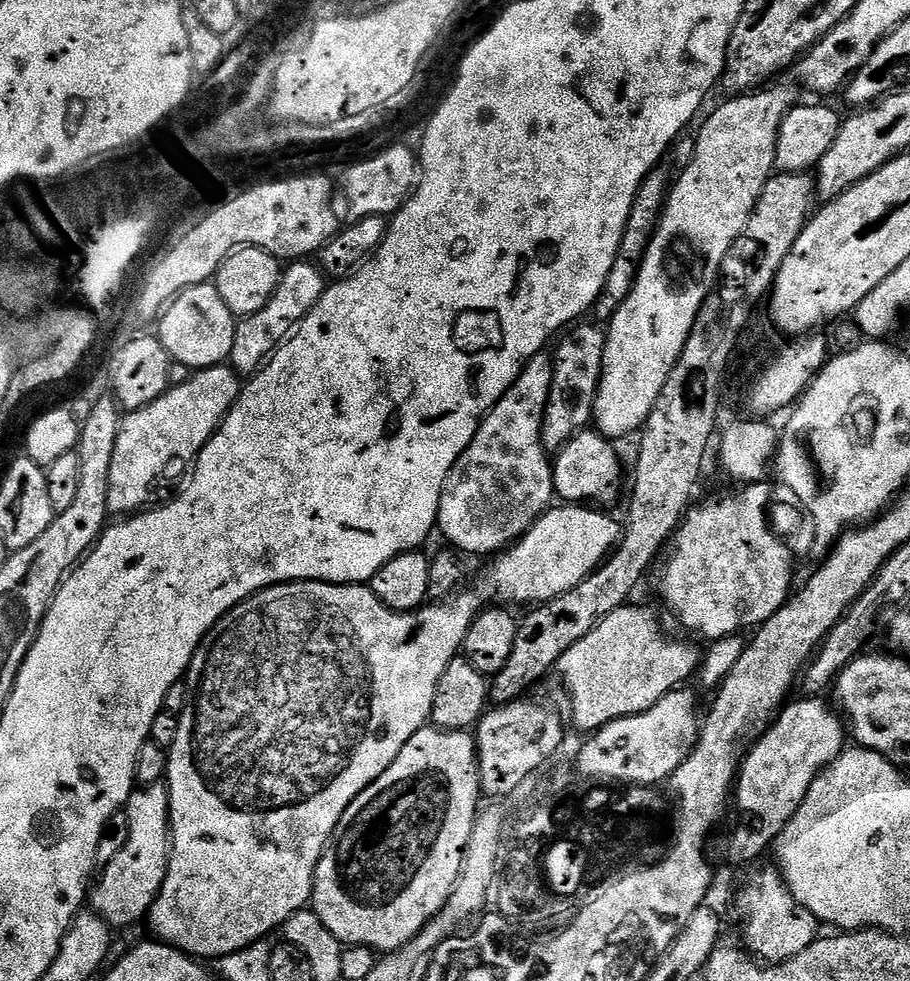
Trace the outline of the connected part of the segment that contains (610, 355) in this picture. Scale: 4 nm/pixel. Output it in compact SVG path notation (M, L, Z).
M773 83L767 90L753 90L747 94L733 95L731 98L728 98L728 101L721 108L716 108L709 114L708 121L700 128L700 133L694 136L696 149L694 150L693 161L683 165L681 172L684 173L681 176L679 173L675 177L668 194L668 199L664 205L664 211L660 214L660 225L656 228L656 233L652 235L652 241L649 242L648 249L644 252L637 267L634 286L630 290L626 302L622 302L620 309L612 315L611 320L607 321L606 335L604 338L604 357L602 358L602 374L600 375L600 385L598 386L596 405L594 406L592 415L594 417L595 431L599 432L602 436L608 437L613 442L620 442L623 436L628 436L631 432L633 434L639 433L643 429L644 421L647 420L650 410L654 406L654 402L658 402L658 394L662 394L662 386L666 386L666 378L670 378L670 370L674 370L674 366L686 346L686 338L690 338L690 330L698 318L700 307L704 305L704 299L708 297L709 292L713 291L716 277L720 275L722 258L726 258L726 250L730 250L730 246L734 246L734 242L742 234L742 230L746 230L746 222L750 222L750 214L762 194L762 186L766 186L768 179L774 175L778 130L782 126L784 116L791 108L796 107L798 103L798 97L796 97L797 85L795 83L792 83L793 85L775 84Z

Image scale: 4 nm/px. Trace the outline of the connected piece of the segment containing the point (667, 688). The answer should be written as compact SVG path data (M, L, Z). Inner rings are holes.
M625 606L614 610L606 618L602 618L586 634L586 638L578 638L566 654L556 663L555 671L560 672L560 680L568 691L568 700L572 703L572 720L576 728L583 734L591 734L604 725L618 718L626 718L634 714L642 714L650 710L666 694L677 691L699 669L702 659L701 649L692 644L675 644L672 640L664 640L664 632L660 629L660 620L648 608L632 608Z

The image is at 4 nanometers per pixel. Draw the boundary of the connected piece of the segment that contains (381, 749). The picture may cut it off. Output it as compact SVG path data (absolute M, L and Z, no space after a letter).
M588 506L560 507L564 508L550 507L543 516L537 518L523 537L501 551L492 560L493 564L477 578L476 589L473 592L461 591L447 602L417 608L415 612L395 612L374 595L371 587L362 584L323 584L320 580L302 580L294 584L275 584L272 588L263 588L261 592L227 612L208 631L188 667L188 705L179 715L178 738L174 738L174 746L167 749L168 803L178 806L178 822L172 826L172 857L168 859L168 873L164 885L158 898L152 903L152 911L146 917L147 923L152 923L152 932L156 935L153 937L157 941L179 948L193 958L219 958L263 941L275 928L276 931L283 929L284 923L311 901L312 879L316 867L336 835L336 827L342 814L350 806L350 802L354 802L354 798L358 798L362 790L369 788L391 766L394 758L402 754L402 746L406 746L406 742L410 742L410 738L414 738L414 734L418 734L418 730L431 721L438 682L446 666L450 666L452 659L463 649L466 630L470 630L474 617L485 606L496 601L513 600L516 604L539 606L566 594L571 588L581 584L586 577L591 576L620 543L621 521L611 520L600 512L591 512L588 509L591 507Z

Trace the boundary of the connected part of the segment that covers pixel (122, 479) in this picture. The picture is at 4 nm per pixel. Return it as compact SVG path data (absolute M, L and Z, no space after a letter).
M230 366L202 368L177 388L169 387L167 392L162 393L154 402L150 402L150 406L139 408L137 412L127 413L120 421L118 442L114 446L114 462L110 462L109 513L139 513L147 505L144 503L151 498L152 487L167 474L168 467L175 460L195 461L200 451L207 446L208 439L220 428L221 422L234 406L234 402L240 397L241 387L241 377Z

